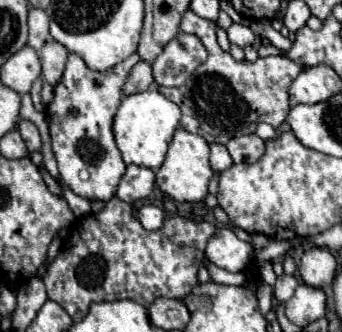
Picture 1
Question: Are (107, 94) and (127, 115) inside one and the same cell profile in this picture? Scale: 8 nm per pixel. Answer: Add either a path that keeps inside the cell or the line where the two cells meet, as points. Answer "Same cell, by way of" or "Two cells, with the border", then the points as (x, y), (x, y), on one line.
Two cells, with the border (125, 96), (114, 117), (112, 131), (116, 145), (122, 154), (122, 159), (127, 166)

